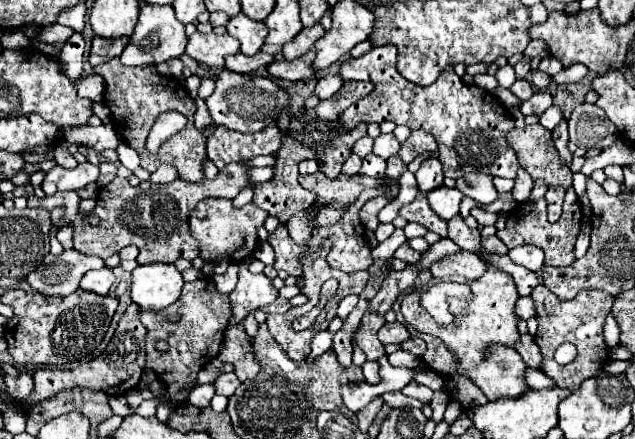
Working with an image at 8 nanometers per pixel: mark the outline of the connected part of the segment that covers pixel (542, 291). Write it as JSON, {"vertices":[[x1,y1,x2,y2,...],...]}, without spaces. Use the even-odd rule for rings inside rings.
{"vertices":[[539,284,533,290,531,298,535,302,535,318,539,322,539,332,535,336,535,342,543,356,541,372,553,378,559,388,579,390,581,382,597,376,597,372,607,362,607,344,603,342,603,326,605,326,605,316,611,312,613,296,603,290,581,290,573,300,563,302,545,285],[563,342,571,342,577,348,577,358,569,366,561,366,553,360,557,346,561,346]]}

